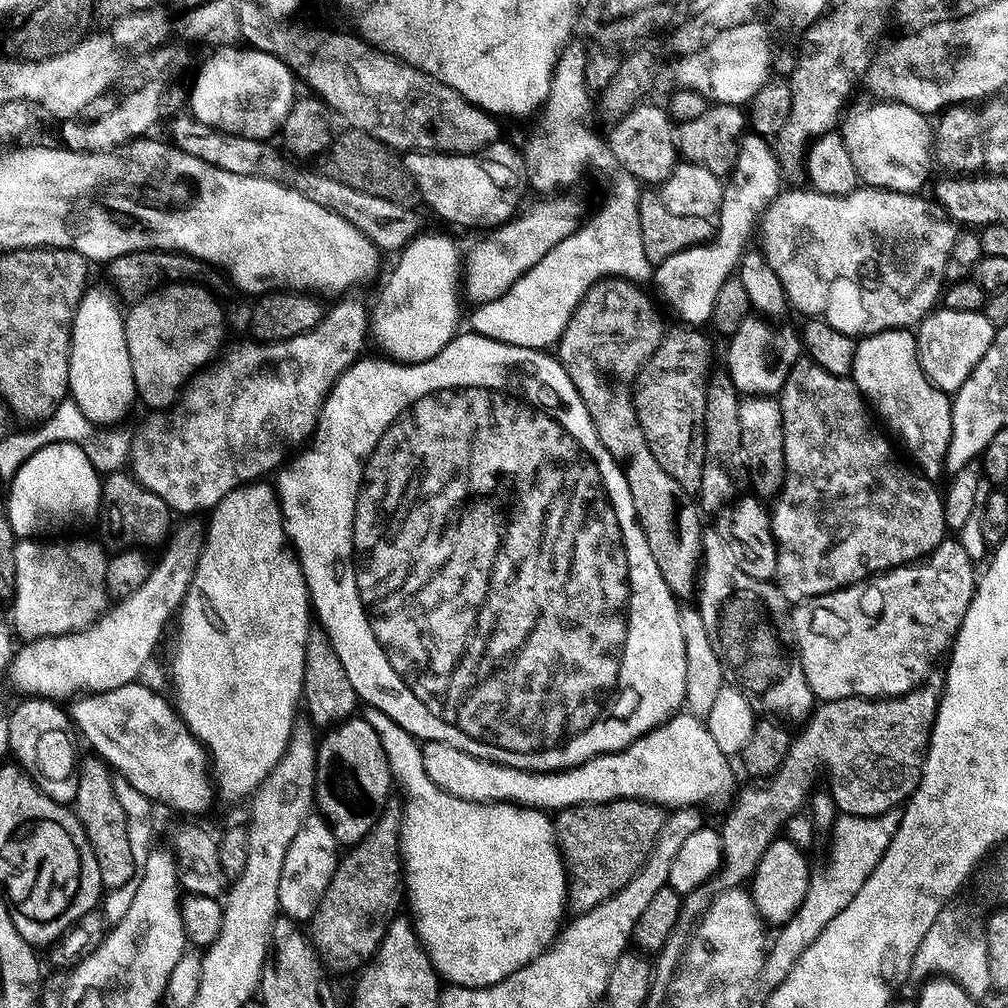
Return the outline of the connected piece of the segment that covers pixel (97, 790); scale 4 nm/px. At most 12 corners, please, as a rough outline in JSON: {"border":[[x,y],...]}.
{"border":[[79,765],[74,811],[104,887],[138,876],[112,768]]}

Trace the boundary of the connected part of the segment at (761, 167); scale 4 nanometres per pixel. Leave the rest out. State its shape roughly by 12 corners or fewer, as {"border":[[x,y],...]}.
{"border":[[747,151],[725,183],[715,242],[657,265],[685,327],[711,321],[786,176]]}

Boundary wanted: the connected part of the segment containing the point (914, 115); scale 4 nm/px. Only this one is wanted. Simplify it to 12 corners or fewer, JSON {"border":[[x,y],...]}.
{"border":[[907,104],[866,109],[854,147],[863,183],[919,193],[933,121]]}

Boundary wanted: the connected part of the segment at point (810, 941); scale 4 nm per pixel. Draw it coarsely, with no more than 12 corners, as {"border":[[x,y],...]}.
{"border":[[901,813],[841,815],[804,908],[774,936],[763,987],[854,902],[900,829]]}

